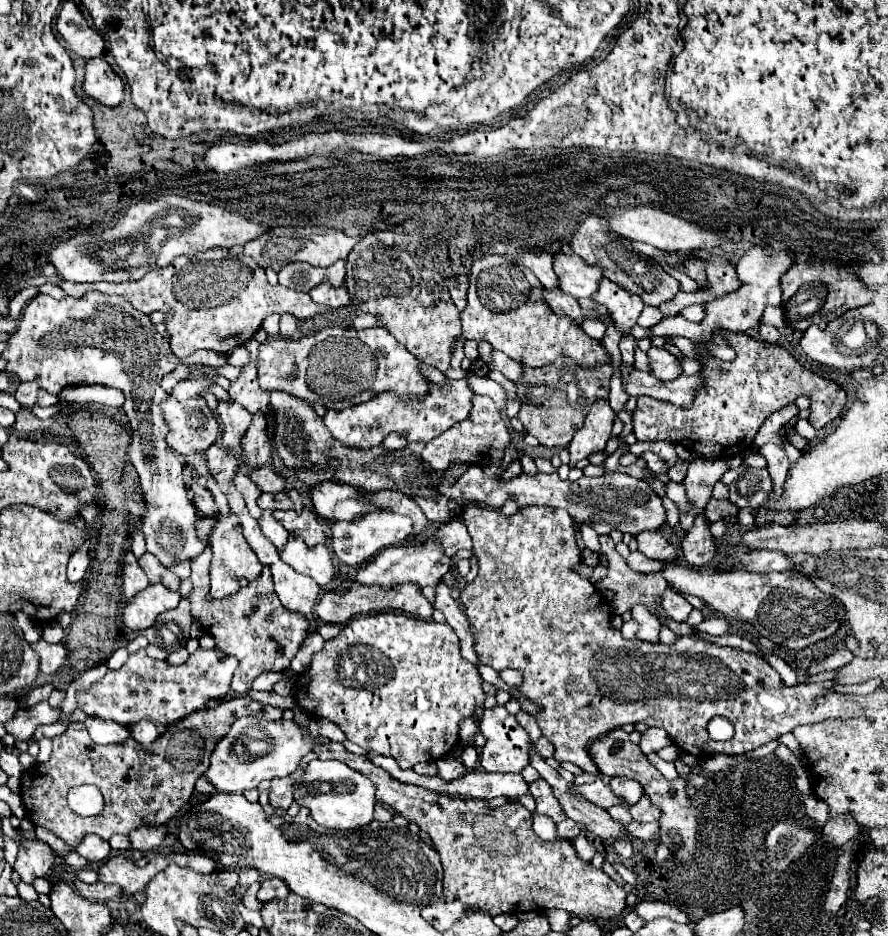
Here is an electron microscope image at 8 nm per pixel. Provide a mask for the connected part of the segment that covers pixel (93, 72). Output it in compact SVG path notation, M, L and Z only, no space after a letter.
M91 58L85 64L83 92L105 106L119 106L123 98L123 80L103 58Z

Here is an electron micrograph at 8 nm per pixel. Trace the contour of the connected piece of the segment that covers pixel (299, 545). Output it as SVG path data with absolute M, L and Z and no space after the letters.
M289 538L287 546L281 552L281 560L293 566L297 572L311 576L319 586L325 586L333 580L335 566L327 550L327 546L319 544L315 548L307 548L305 542L297 538Z

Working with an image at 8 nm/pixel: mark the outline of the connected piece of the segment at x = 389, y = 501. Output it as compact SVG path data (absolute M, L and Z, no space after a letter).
M383 490L383 492L369 492L367 496L371 496L371 504L379 504L381 508L387 508L391 512L401 512L405 516L409 516L413 520L413 526L415 526L415 532L421 532L423 526L427 524L425 516L423 516L423 510L411 502L405 494L401 492L393 492L393 490Z

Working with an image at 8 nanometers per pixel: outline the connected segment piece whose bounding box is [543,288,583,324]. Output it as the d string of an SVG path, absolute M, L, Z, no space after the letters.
M561 288L555 290L543 290L547 304L551 306L551 310L559 316L571 316L577 324L581 324L583 314L581 314L581 306L577 304L575 298L571 298L569 294L565 294Z

